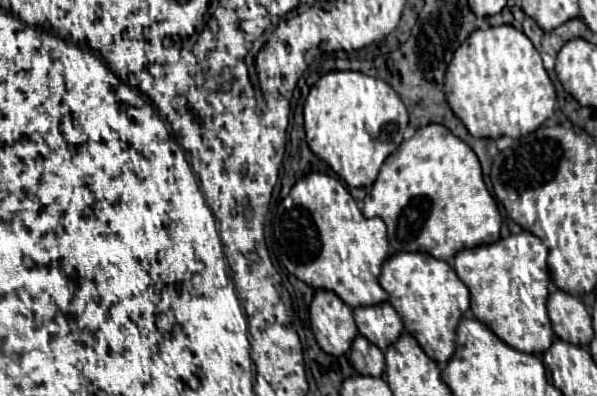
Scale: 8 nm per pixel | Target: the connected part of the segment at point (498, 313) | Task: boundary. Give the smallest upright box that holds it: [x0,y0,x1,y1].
[454,231,554,355]

